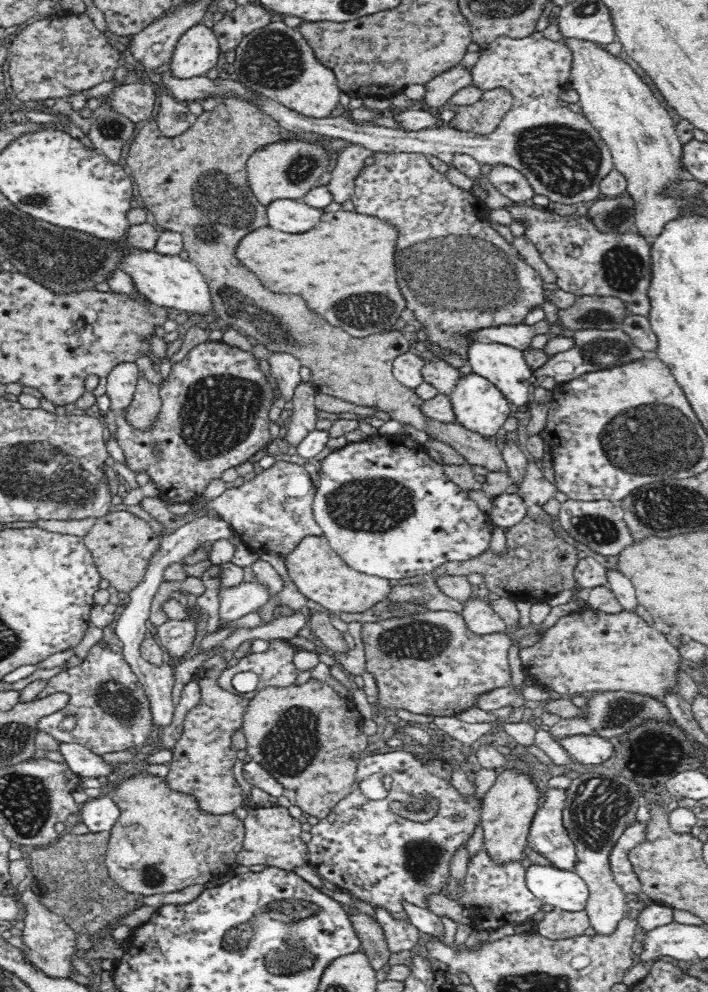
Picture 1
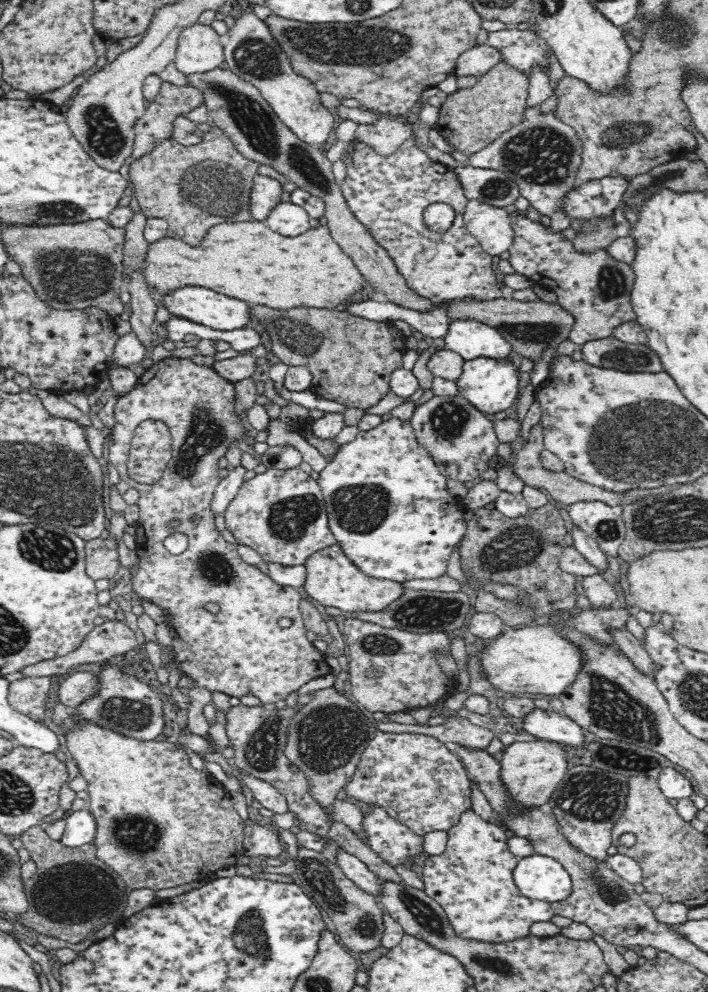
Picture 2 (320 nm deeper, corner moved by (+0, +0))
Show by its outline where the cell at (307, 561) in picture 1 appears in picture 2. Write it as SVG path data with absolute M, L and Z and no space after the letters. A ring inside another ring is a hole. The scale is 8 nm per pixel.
M339 544L328 546L324 550L318 550L306 559L305 567L307 577L304 590L314 600L318 600L324 606L340 608L343 615L348 612L380 612L389 604L398 600L404 594L405 588L402 582L372 578L364 574L348 557Z

